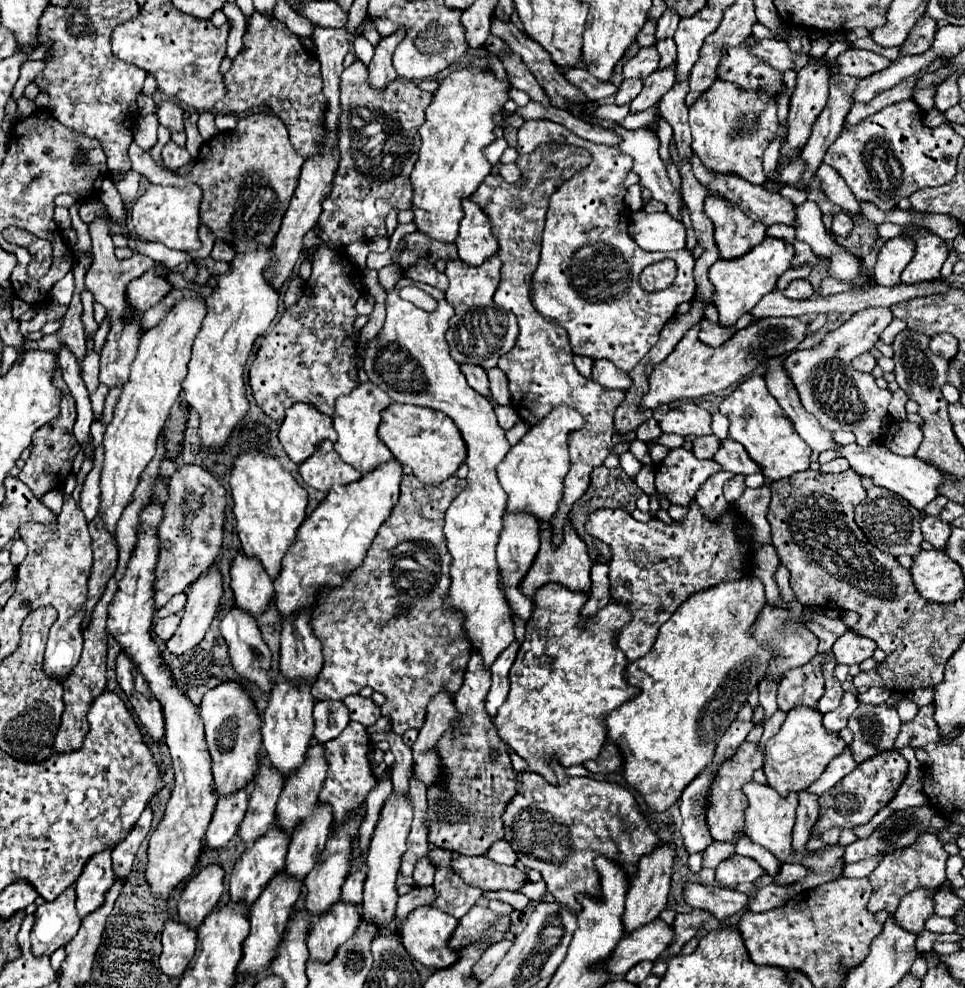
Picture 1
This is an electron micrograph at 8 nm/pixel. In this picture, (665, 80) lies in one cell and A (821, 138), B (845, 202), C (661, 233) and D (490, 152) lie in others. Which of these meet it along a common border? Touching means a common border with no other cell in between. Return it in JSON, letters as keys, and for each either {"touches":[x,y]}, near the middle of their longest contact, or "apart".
{"A":"apart","B":"apart","C":"apart","D":"apart"}

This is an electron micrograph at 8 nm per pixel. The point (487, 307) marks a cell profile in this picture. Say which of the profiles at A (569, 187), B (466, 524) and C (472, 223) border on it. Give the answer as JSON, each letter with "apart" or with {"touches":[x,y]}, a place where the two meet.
{"A":"apart","B":{"touches":[448,329]},"C":{"touches":[475,265]}}

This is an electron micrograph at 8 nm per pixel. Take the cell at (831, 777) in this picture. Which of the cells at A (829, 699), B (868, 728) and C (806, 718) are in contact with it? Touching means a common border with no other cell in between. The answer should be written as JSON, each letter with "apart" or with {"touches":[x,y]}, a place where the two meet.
{"A":"apart","B":{"touches":[852,755]},"C":{"touches":[826,767]}}

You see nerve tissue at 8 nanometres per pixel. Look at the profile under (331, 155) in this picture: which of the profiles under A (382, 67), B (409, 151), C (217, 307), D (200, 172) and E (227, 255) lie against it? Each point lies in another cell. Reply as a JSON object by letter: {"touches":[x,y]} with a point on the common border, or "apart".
{"A":"apart","B":{"touches":[331,183]},"C":{"touches":[264,270]},"D":{"touches":[288,202]},"E":"apart"}

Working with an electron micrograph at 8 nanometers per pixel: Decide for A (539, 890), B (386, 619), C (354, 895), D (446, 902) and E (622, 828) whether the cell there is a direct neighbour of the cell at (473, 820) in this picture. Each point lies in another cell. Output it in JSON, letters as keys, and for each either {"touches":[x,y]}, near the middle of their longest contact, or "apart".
{"A":"apart","B":{"touches":[464,673]},"C":"apart","D":{"touches":[445,848]},"E":{"touches":[507,803]}}

